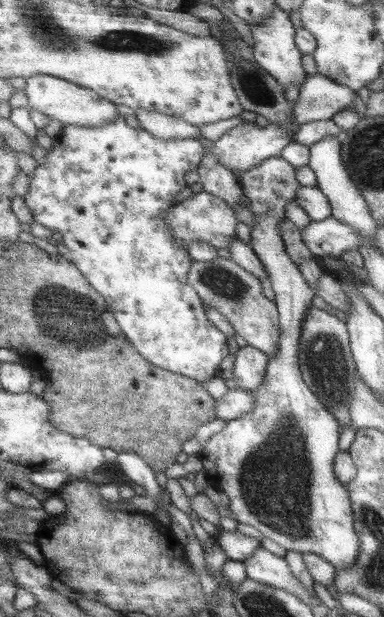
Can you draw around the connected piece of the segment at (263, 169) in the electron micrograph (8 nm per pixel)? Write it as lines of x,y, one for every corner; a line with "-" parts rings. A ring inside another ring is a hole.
280,155
269,157
259,162
257,166
241,172
239,182
243,195
250,201
248,208
255,219
255,224
250,228
251,249
255,251
257,259
263,263
263,269
267,273
267,284
274,296
280,330
278,347
276,347
276,353
270,359
268,358
261,383
252,391
251,412
245,412
237,419
225,420
225,427
205,443
197,456
201,460
202,470
206,473
206,479
211,487
227,495
229,511
233,513
237,522
258,529
263,536
286,551
315,553
327,563
331,563
335,570
347,570
347,567
355,563
359,540
353,530
351,502
346,486
333,473
335,454
339,452
338,438
341,428
333,414
327,411
327,408
317,400
317,396
311,393
309,387
303,382
297,358
304,315
312,307
311,299
314,293
307,286
297,264
287,256
281,232
279,232
279,223
284,217
284,207
289,201
293,201
300,185
295,179
293,166

